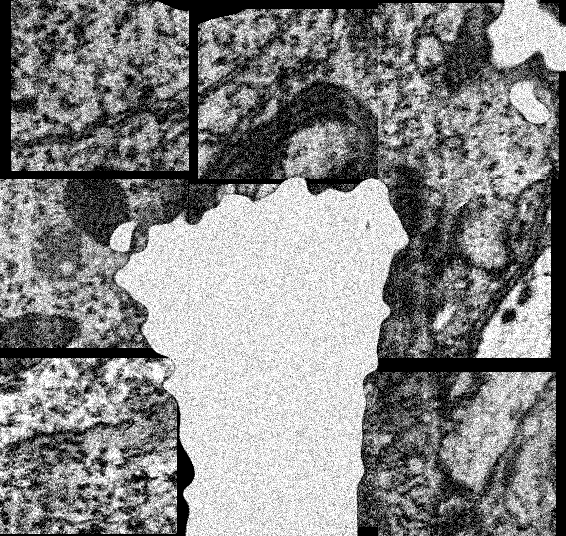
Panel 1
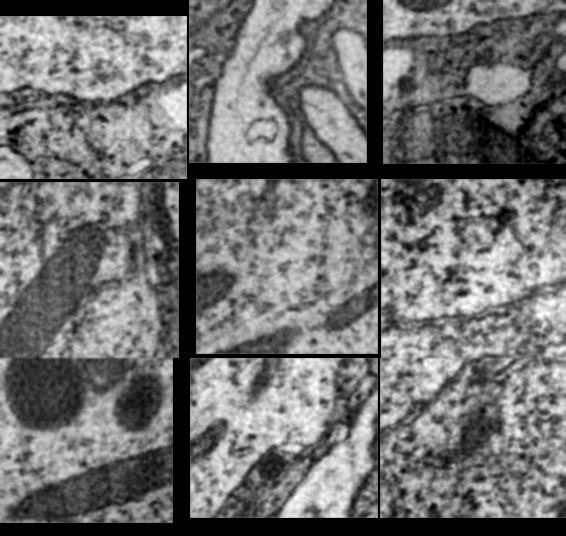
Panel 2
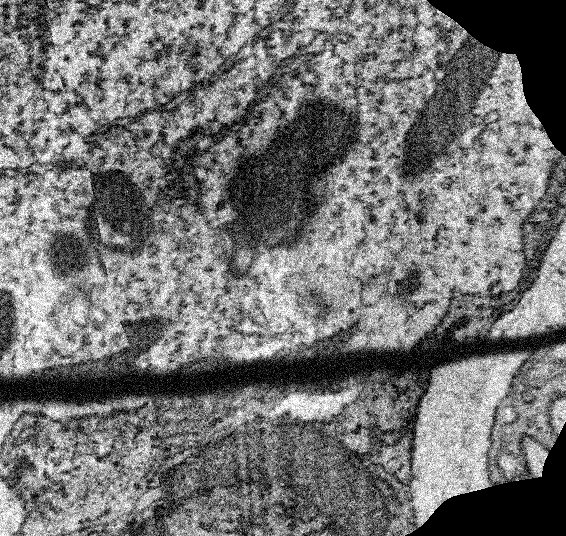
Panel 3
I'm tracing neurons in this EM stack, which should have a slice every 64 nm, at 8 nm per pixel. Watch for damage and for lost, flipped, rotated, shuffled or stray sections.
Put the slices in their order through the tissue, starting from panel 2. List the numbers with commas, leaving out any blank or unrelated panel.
2, 3, 1

